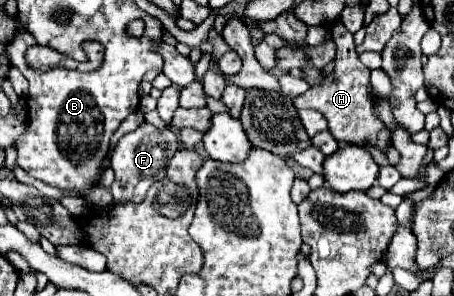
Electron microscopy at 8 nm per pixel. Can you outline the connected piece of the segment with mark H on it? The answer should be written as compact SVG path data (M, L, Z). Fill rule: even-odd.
M336 21L332 27L332 39L338 47L334 71L324 79L322 85L310 87L304 95L296 97L294 105L296 105L296 109L318 109L318 111L322 111L328 119L330 133L338 141L348 141L348 143L356 143L356 145L370 143L370 145L378 147L380 151L384 151L390 145L390 131L372 113L374 111L374 99L370 97L370 89L368 89L370 69L360 63L352 33L346 31L346 27L342 27L340 21Z

